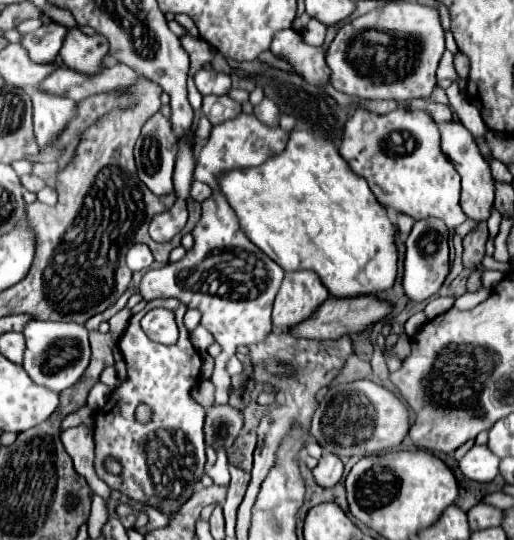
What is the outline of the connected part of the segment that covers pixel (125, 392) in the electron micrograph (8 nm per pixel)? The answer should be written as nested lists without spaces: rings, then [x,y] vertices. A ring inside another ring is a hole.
[[[151,300],[151,302],[147,302],[147,306],[139,314],[131,316],[129,326],[119,340],[119,348],[123,352],[129,378],[117,390],[111,392],[107,404],[99,410],[99,414],[95,412],[95,428],[93,428],[93,438],[95,438],[93,440],[95,442],[93,466],[95,466],[97,476],[101,476],[101,480],[111,490],[119,490],[127,498],[131,498],[135,502],[143,502],[151,508],[159,508],[159,512],[171,514],[171,516],[179,510],[179,506],[183,502],[187,502],[187,498],[191,498],[197,484],[201,482],[203,468],[205,468],[205,442],[203,442],[205,410],[191,398],[191,388],[199,382],[201,358],[199,358],[197,350],[193,348],[193,344],[189,342],[189,332],[183,324],[183,314],[185,312],[187,312],[187,308],[179,300]],[[153,308],[169,308],[175,314],[175,322],[179,326],[179,340],[175,344],[165,346],[165,344],[153,342],[143,332],[139,322]],[[143,402],[153,408],[153,420],[149,424],[141,424],[133,418],[135,408]],[[105,456],[113,456],[123,464],[121,476],[111,476],[111,474],[105,472],[105,468],[101,466]]]

